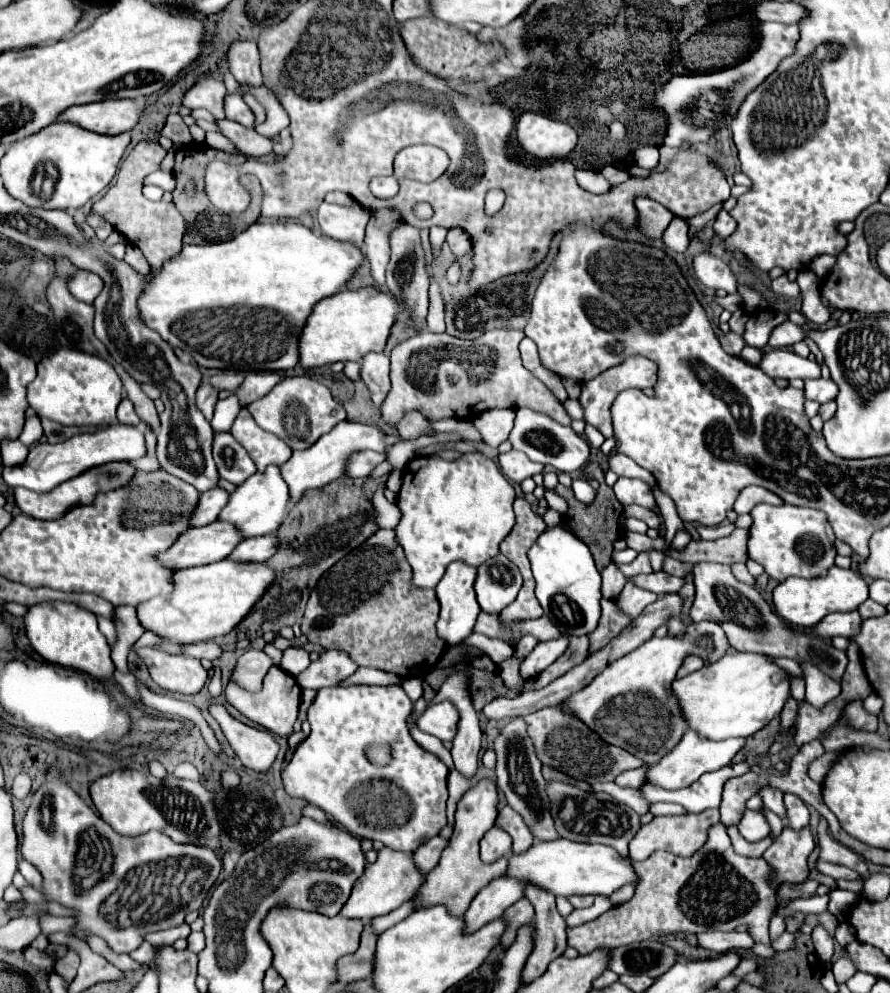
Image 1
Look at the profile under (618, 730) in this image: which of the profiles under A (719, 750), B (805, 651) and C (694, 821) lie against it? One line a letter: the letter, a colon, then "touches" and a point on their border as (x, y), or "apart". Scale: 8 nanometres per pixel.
A: touches (669, 750)
B: touches (718, 624)
C: apart

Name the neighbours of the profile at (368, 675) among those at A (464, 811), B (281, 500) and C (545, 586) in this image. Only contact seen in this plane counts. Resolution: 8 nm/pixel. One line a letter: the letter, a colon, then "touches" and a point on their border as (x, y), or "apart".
A: apart
B: apart
C: apart

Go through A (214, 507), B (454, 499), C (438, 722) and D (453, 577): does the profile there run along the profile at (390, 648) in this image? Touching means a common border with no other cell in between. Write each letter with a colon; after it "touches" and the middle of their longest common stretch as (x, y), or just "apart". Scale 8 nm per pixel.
A: apart
B: touches (409, 564)
C: apart
D: touches (438, 618)

